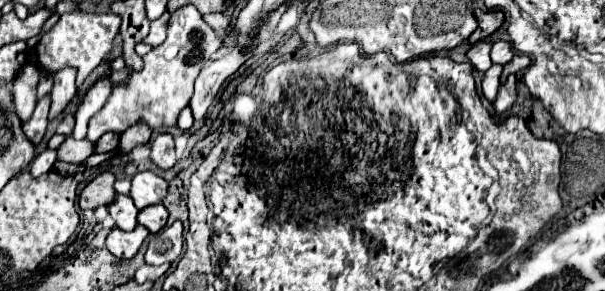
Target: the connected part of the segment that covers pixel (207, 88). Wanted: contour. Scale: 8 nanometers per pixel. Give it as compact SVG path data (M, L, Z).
M233 49L233 53L227 53L219 59L215 59L211 65L207 65L199 73L199 77L195 81L195 91L191 97L191 109L193 109L195 119L201 119L207 113L207 109L209 109L213 97L217 95L219 87L223 85L223 81L229 75L233 75L249 57L251 57L251 53L241 55L239 49Z

